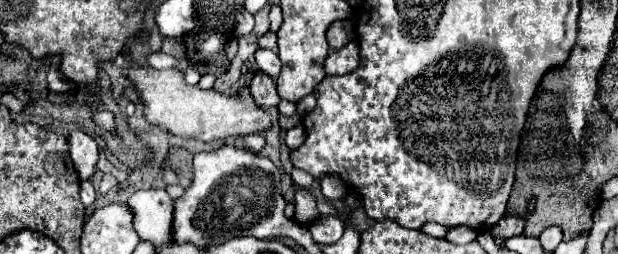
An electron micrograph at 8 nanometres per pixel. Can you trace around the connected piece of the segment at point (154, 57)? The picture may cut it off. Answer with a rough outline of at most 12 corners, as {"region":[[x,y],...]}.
{"region":[[162,50],[150,52],[146,64],[164,70],[178,68],[182,72],[190,66],[186,58],[176,60]]}

